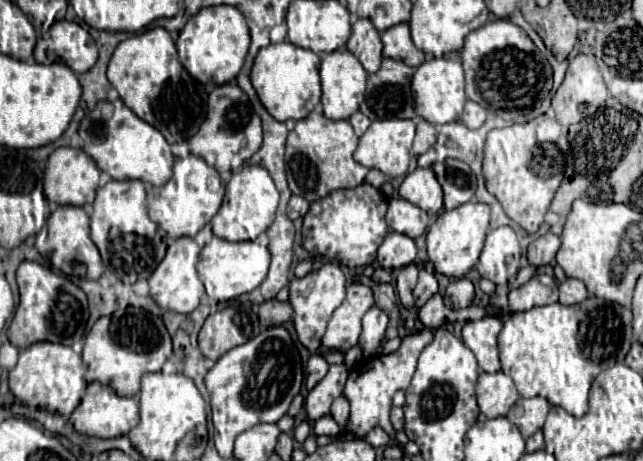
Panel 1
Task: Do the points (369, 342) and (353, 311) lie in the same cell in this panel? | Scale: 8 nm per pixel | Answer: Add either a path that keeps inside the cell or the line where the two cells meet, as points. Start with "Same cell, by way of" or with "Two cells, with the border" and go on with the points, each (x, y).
Two cells, with the border (358, 344), (362, 332), (363, 316), (374, 305)

